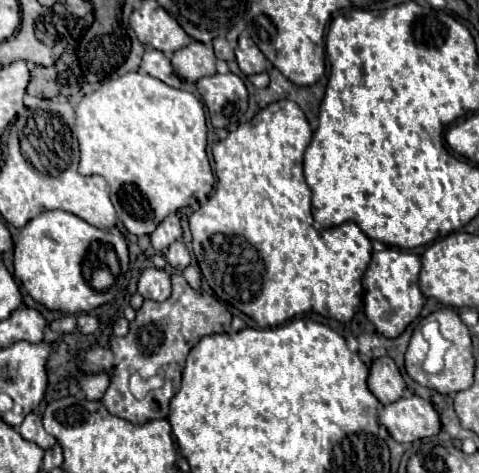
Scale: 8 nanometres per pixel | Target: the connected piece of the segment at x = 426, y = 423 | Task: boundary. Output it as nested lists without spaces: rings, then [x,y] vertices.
[[[420,396],[400,398],[384,406],[380,422],[396,442],[414,442],[440,432],[440,416],[436,408]]]

